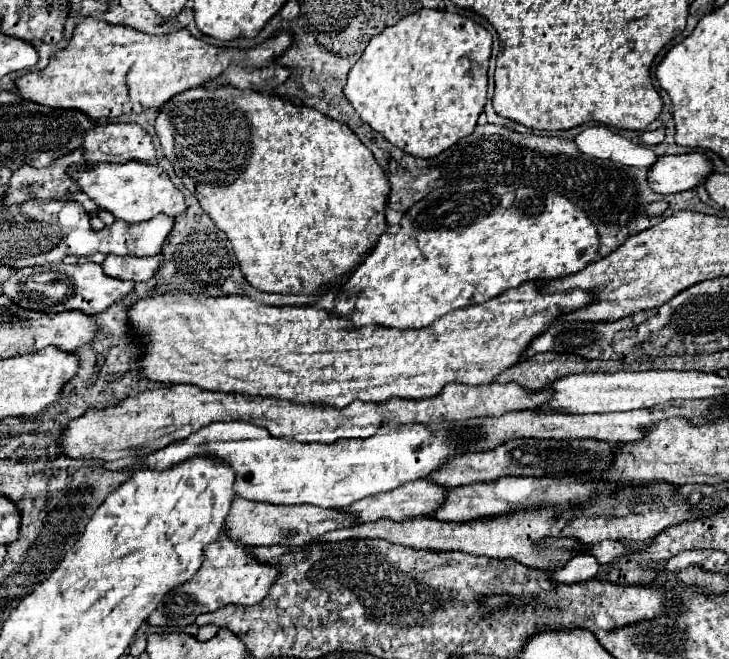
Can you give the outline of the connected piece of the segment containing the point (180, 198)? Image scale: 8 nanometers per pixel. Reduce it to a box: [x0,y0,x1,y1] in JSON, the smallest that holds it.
[68,161,186,223]

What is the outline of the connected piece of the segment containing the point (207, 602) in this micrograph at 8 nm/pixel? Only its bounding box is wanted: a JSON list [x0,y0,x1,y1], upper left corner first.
[148,531,280,627]

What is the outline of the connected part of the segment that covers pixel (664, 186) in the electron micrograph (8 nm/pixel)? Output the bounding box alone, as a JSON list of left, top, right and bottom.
[648,153,712,193]

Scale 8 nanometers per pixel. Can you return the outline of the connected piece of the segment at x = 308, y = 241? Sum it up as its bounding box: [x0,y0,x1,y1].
[154,87,390,295]

